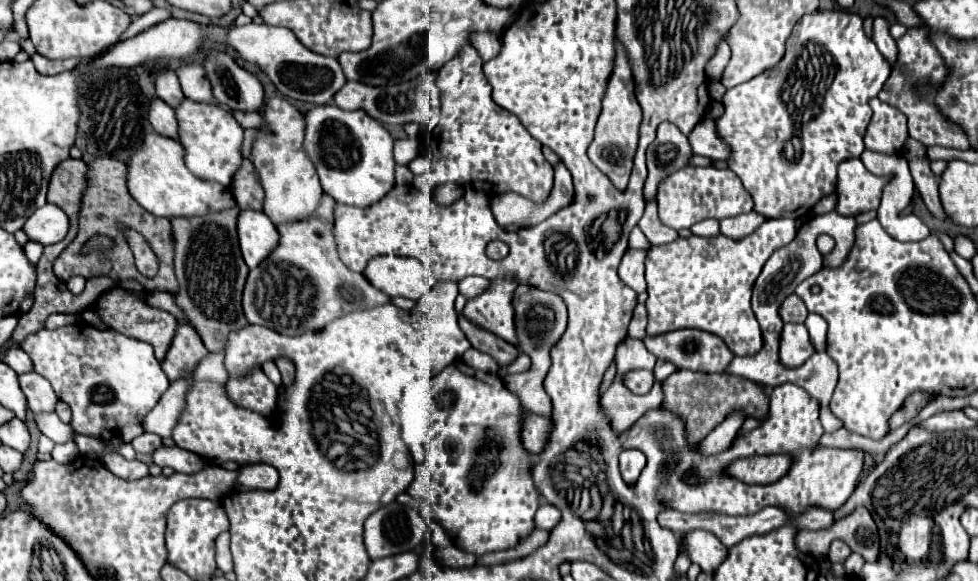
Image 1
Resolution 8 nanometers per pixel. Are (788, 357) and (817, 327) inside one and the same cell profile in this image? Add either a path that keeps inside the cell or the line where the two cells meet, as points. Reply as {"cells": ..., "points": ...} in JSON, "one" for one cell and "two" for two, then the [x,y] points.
{"cells":"two","points":[[804,323],[805,327],[808,329],[813,345],[816,347],[816,351]]}

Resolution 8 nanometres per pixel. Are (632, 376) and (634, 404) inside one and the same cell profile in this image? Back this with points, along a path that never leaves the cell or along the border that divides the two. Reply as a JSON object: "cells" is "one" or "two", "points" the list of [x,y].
{"cells":"two","points":[[627,385],[629,385],[630,390],[632,390],[634,394],[642,396],[644,394],[648,394],[652,390],[654,382],[656,380]]}

